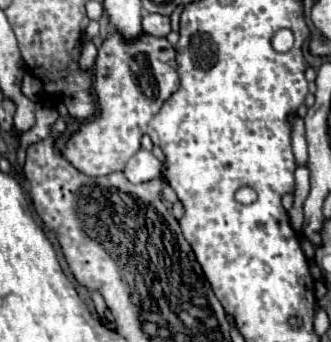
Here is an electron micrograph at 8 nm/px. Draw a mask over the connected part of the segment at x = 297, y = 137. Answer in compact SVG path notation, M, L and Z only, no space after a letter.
M294 115L294 119L290 119L294 131L292 131L292 151L296 157L298 165L304 165L308 161L308 153L306 153L306 139L304 139L304 121Z

